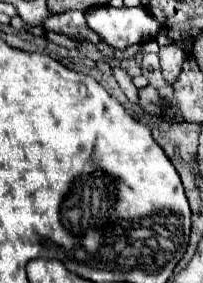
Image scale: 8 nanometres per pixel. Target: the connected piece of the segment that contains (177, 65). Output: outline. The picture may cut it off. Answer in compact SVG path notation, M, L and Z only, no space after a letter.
M169 44L169 46L163 46L159 50L159 58L161 58L161 72L163 72L163 78L173 84L181 70L183 70L183 60L185 60L185 52L177 46L177 44Z

